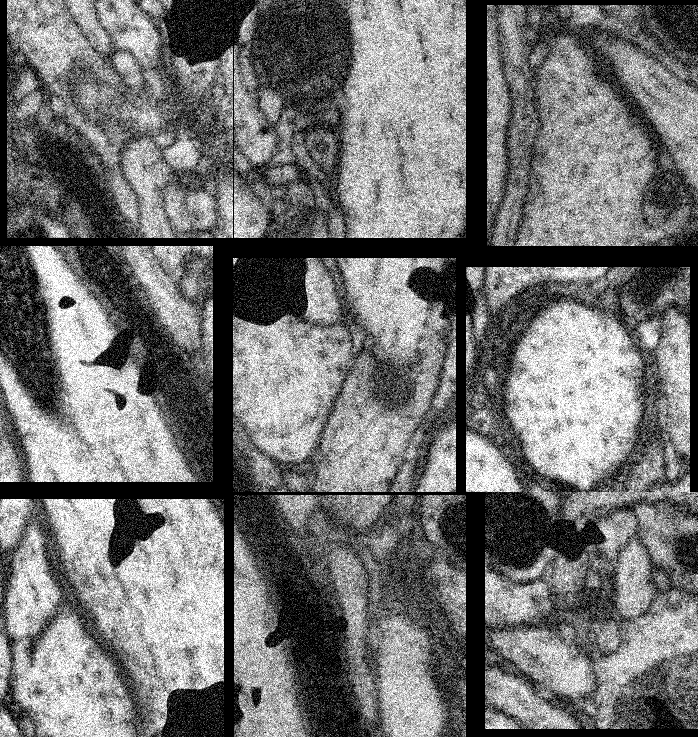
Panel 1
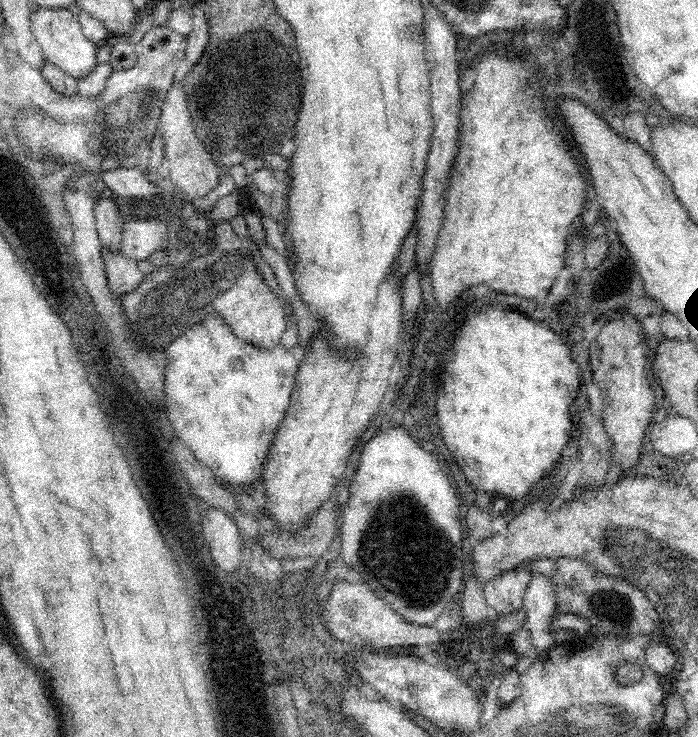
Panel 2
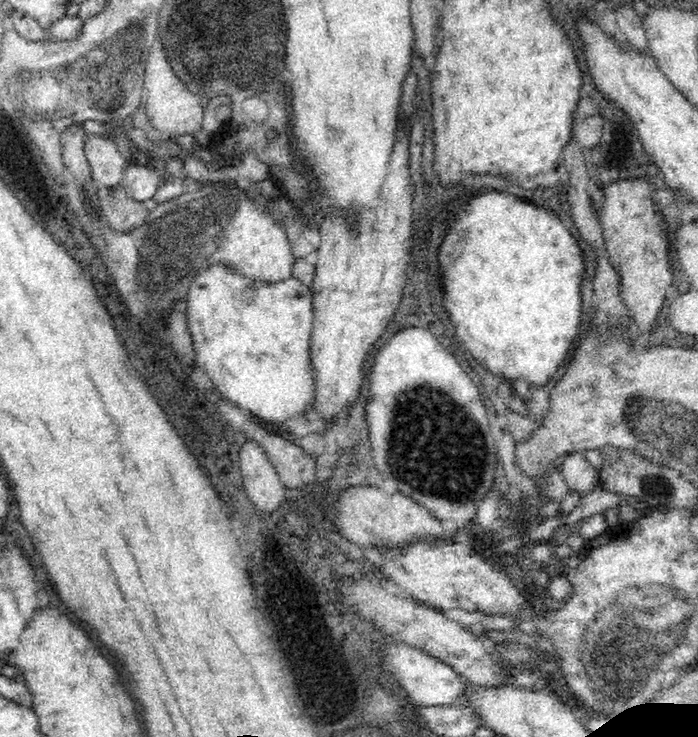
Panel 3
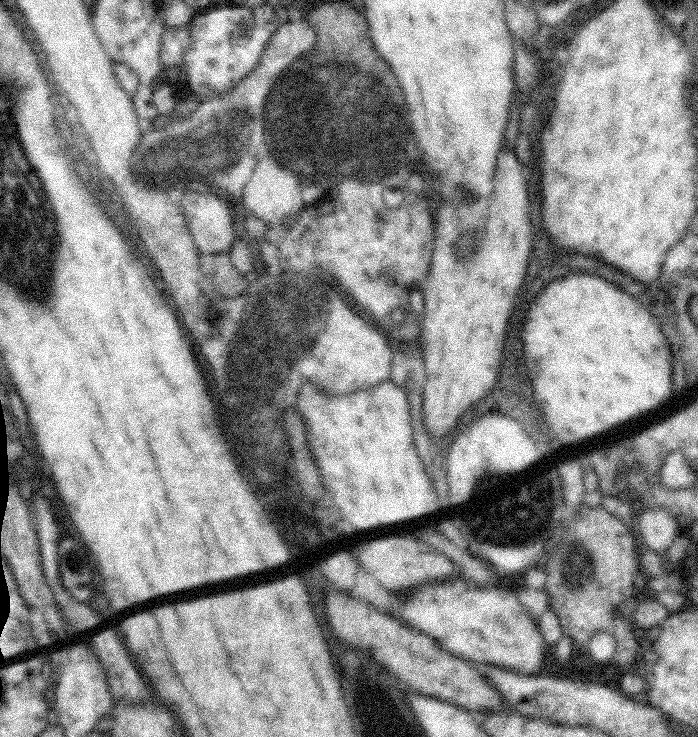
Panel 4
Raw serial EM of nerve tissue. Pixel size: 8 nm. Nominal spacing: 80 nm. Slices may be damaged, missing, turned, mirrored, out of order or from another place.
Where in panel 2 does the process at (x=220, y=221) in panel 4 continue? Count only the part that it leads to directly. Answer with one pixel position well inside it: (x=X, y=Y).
(x=109, y=221)

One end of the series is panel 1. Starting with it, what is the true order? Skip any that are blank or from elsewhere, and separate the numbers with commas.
1, 2, 3, 4

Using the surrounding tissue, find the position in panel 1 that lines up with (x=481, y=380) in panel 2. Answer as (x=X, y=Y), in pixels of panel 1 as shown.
(x=539, y=363)

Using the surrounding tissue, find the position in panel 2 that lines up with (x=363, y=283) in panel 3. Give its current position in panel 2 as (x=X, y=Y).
(x=349, y=367)

